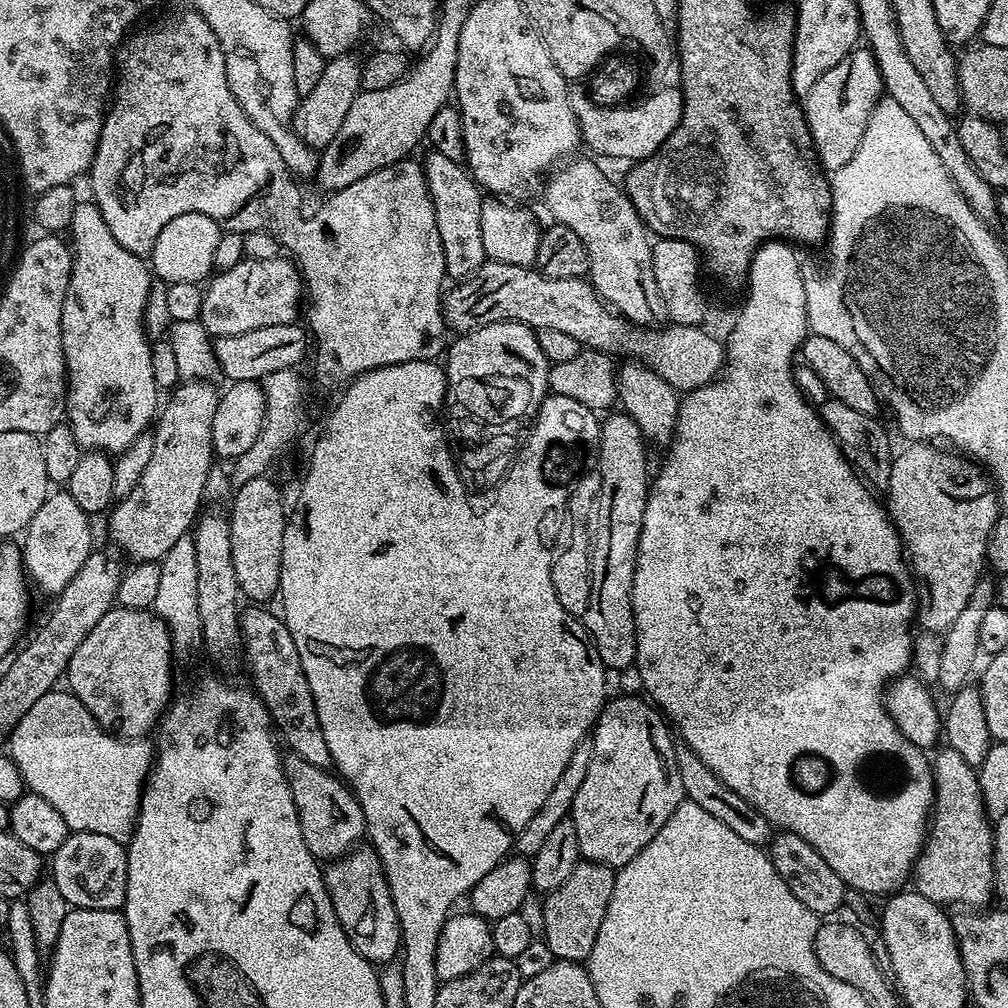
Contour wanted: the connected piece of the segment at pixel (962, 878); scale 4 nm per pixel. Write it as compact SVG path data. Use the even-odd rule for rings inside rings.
M940 747L935 749L936 757L933 755L930 760L932 781L936 783L936 798L932 801L924 846L914 865L914 888L930 898L930 902L941 906L984 906L994 896L993 825L984 811L980 778L977 769L968 764L958 750Z

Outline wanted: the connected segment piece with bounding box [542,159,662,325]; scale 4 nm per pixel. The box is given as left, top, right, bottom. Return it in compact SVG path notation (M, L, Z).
M592 160L578 161L561 180L554 181L549 188L547 185L542 192L544 204L555 223L570 226L582 238L582 246L588 251L590 283L601 300L633 325L652 324L656 315L661 315L662 305L654 278L649 229L636 213L627 192Z

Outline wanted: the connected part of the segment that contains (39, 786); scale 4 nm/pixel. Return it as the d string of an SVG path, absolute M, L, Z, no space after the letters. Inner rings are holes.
M53 690L42 694L10 732L12 761L24 779L24 787L38 794L66 818L66 826L73 833L89 832L104 834L124 842L136 827L136 816L140 813L140 796L144 792L144 782L154 763L153 747L140 738L121 738L102 727L82 706L82 702L71 691Z

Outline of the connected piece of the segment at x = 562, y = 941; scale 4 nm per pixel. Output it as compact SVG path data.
M581 862L564 885L545 899L548 901L544 904L542 939L549 944L556 960L587 961L594 950L598 930L602 930L602 918L606 918L615 881L616 872L605 864Z

